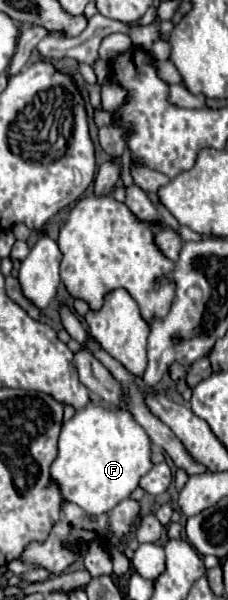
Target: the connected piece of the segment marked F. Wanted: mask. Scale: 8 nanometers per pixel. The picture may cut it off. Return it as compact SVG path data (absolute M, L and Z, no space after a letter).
M90 400L68 422L58 438L58 458L50 472L60 484L64 500L78 504L84 512L100 516L128 498L140 478L152 468L152 442L144 428L124 408L106 406L102 400Z

